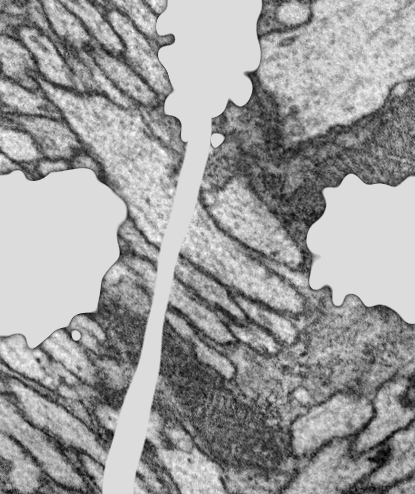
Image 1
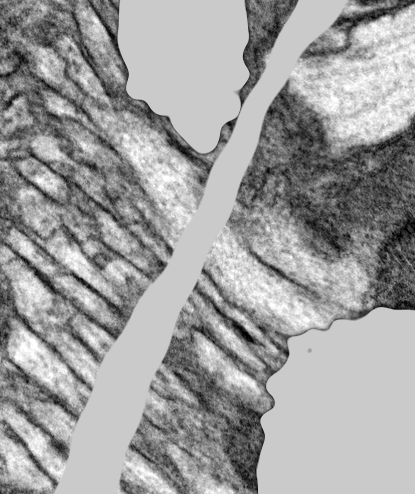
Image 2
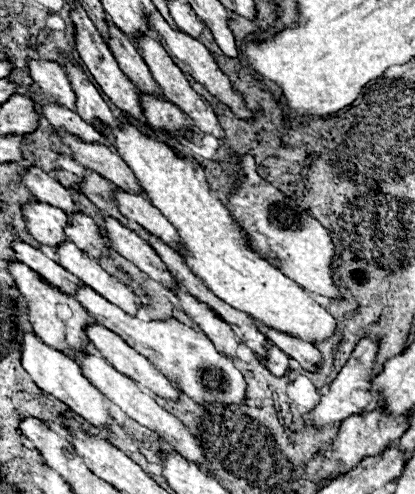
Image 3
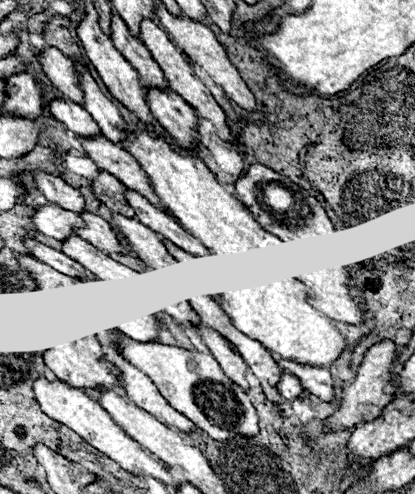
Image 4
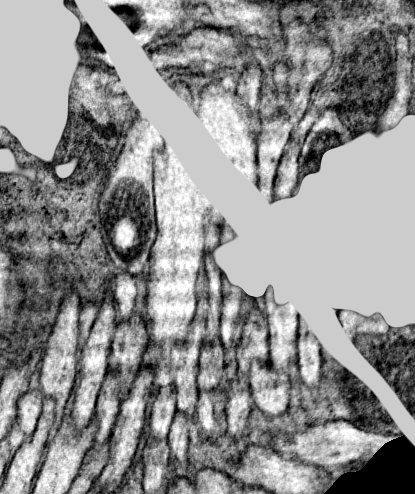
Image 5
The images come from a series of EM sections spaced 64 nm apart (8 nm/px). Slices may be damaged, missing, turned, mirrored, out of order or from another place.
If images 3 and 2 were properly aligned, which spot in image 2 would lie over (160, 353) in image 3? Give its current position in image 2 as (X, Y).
(195, 373)

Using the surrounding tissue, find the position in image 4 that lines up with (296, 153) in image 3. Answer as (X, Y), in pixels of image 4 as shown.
(292, 136)

